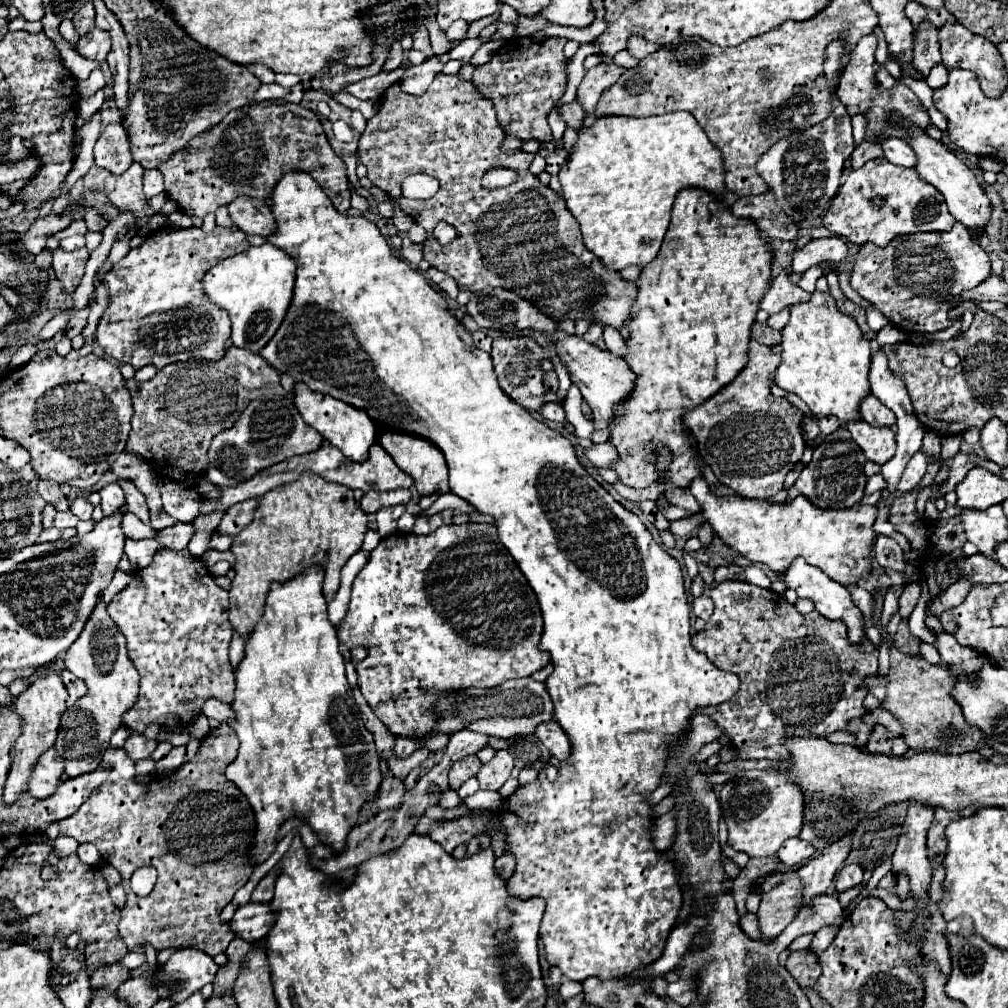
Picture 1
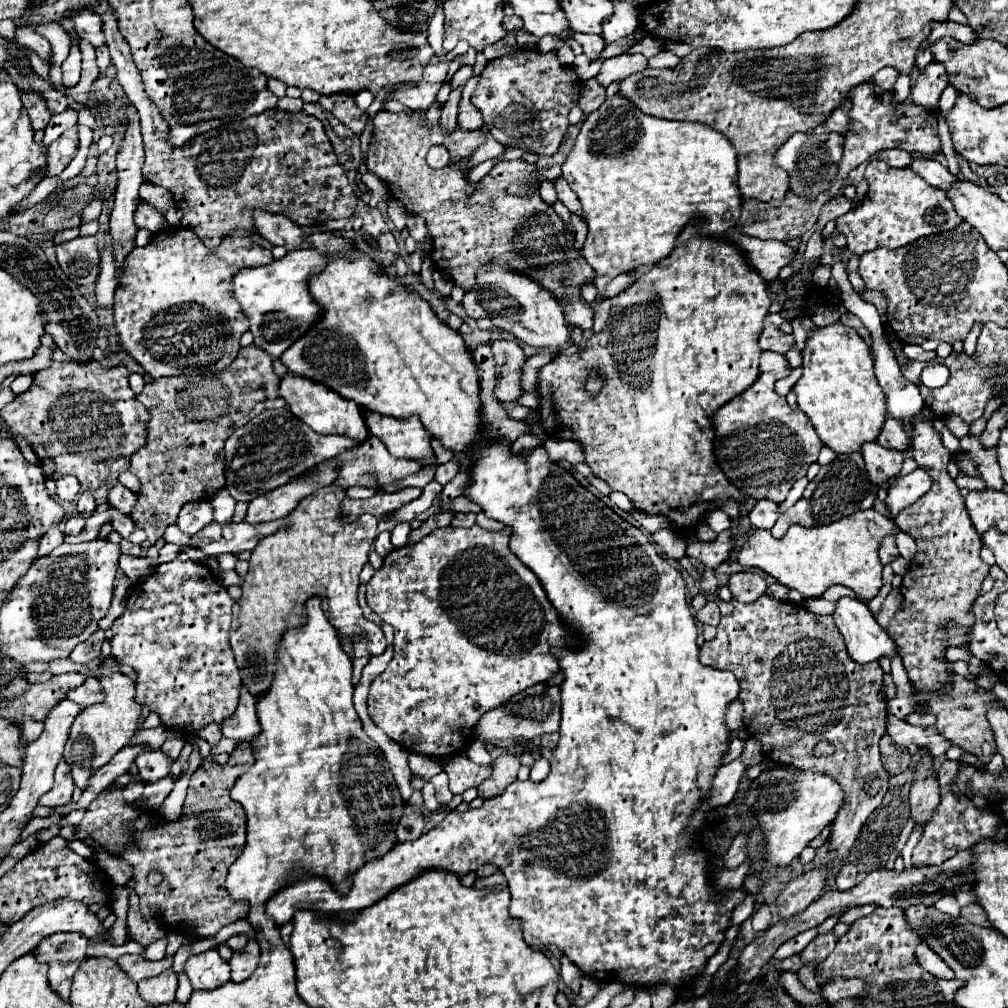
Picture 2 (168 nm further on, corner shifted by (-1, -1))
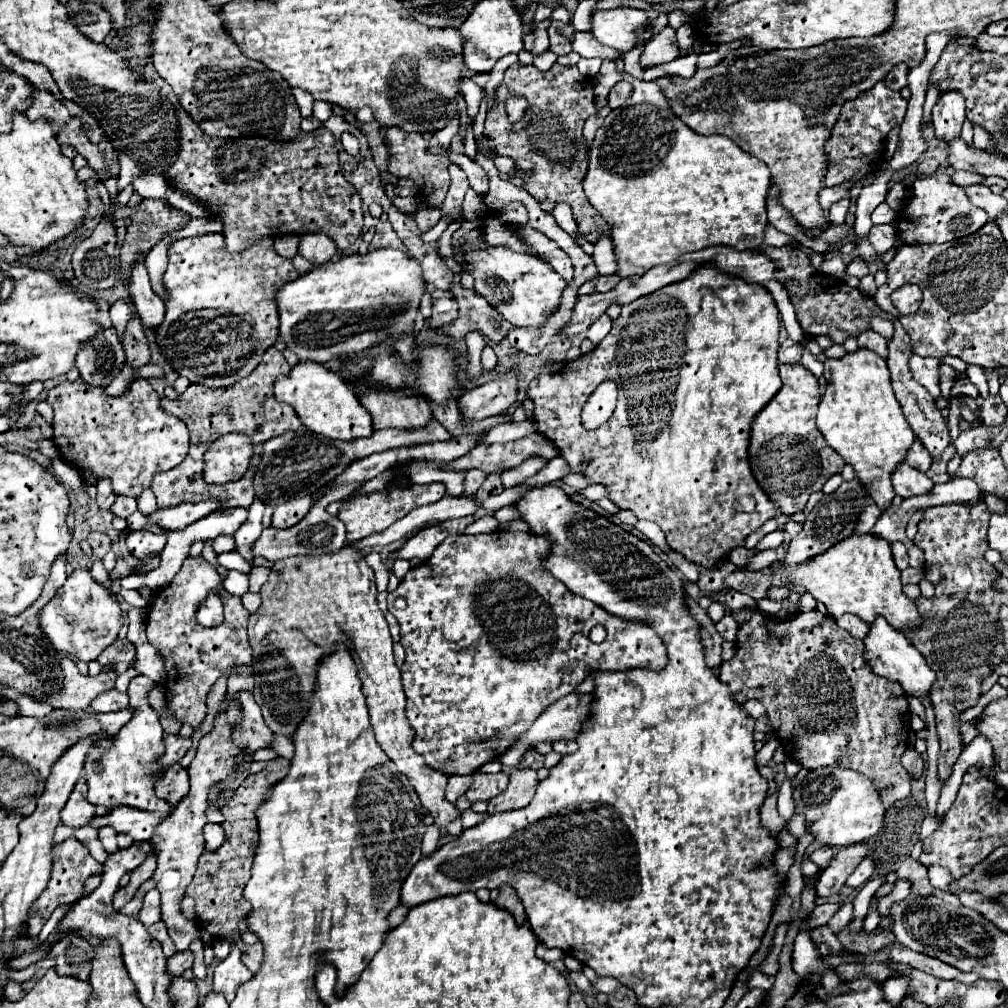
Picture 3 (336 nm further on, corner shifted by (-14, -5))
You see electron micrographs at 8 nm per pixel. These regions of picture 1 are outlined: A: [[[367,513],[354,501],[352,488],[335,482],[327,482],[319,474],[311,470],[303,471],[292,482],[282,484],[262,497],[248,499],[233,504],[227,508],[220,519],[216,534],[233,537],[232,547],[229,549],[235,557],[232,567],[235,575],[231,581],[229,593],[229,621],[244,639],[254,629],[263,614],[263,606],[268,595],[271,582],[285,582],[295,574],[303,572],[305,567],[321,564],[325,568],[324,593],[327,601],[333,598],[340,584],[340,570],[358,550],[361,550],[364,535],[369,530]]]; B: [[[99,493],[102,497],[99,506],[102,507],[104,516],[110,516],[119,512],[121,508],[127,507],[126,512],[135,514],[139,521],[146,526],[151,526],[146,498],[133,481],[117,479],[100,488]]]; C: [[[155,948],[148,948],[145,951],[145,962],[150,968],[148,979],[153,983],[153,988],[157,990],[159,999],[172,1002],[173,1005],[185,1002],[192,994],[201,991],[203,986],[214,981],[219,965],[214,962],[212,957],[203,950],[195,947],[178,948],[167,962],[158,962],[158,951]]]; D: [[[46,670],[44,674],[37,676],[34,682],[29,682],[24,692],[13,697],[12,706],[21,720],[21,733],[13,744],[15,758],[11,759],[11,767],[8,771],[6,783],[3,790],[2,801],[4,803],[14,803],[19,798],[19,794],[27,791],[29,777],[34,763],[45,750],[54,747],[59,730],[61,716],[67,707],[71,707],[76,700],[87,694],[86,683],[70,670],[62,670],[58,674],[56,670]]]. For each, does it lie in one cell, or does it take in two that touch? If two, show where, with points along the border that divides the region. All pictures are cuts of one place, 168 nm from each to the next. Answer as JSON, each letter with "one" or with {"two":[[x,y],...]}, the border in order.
{"A":{"two":[[257,498],[257,504],[252,512],[252,517],[233,537]]},"B":{"two":[[117,481],[116,483],[124,494],[125,506]]},"C":"one","D":{"two":[[61,675],[67,692],[64,702],[67,706]]}}

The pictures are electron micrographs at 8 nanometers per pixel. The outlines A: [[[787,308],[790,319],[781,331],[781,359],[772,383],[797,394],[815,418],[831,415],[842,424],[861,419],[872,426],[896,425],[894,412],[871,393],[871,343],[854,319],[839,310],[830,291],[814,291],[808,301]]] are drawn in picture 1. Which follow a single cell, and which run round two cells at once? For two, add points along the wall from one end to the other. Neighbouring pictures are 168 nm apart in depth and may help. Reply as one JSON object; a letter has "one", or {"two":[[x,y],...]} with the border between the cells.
{"A":{"two":[[870,393],[859,402],[858,413],[861,418]]}}

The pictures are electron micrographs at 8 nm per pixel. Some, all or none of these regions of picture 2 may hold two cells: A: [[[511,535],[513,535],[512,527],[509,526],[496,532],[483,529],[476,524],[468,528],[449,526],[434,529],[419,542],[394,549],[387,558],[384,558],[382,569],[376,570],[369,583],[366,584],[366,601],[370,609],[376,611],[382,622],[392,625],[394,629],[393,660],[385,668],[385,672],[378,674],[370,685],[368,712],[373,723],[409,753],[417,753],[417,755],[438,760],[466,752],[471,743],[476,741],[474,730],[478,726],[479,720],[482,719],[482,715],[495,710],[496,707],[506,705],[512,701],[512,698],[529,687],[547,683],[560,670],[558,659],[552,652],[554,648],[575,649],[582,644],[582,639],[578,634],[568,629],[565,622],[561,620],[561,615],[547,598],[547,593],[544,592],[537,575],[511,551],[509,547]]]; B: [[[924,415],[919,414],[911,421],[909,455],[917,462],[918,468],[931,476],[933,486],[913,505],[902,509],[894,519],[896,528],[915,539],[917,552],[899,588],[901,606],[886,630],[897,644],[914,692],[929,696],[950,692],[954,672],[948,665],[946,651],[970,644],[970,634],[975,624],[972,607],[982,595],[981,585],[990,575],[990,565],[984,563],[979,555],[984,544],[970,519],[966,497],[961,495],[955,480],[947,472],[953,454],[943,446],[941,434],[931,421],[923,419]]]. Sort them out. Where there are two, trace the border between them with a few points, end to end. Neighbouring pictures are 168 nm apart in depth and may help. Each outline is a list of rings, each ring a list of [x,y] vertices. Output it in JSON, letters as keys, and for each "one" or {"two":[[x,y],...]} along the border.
{"A":"one","B":"one"}

